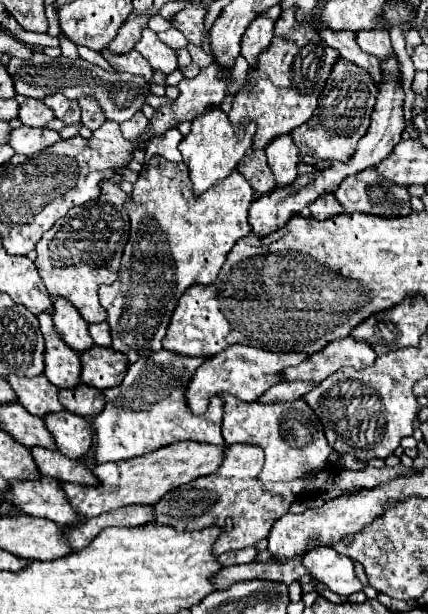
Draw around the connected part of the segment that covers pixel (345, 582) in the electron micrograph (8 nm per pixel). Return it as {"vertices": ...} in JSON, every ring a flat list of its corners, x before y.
{"vertices":[[321,545,309,551,303,557,303,563,317,583,329,587,337,595,349,597,351,593,357,593,363,589,359,577,355,575,353,561,345,555,339,555,331,547]]}

